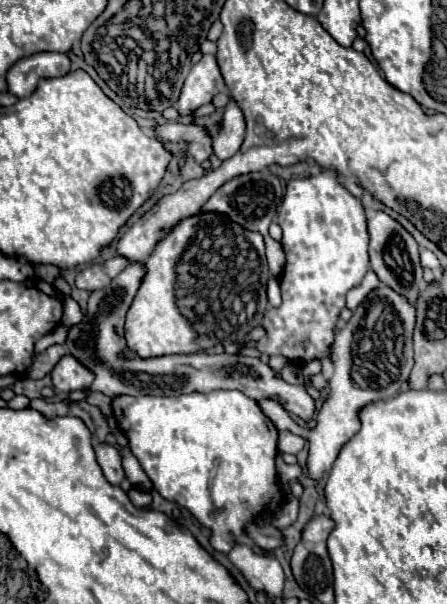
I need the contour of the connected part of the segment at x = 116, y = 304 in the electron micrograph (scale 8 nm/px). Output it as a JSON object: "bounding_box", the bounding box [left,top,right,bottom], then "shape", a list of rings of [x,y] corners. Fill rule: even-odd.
{"bounding_box":[65,263,315,427],"shape":[[[141,263],[127,265],[105,289],[93,291],[87,305],[85,321],[73,325],[67,333],[65,345],[69,353],[83,363],[93,375],[93,389],[101,391],[107,397],[117,395],[167,395],[177,397],[183,393],[199,391],[209,393],[215,389],[239,389],[247,397],[255,401],[275,399],[281,403],[285,411],[291,411],[307,421],[309,427],[315,427],[313,417],[313,399],[301,385],[291,385],[275,375],[275,371],[263,363],[261,359],[251,359],[243,355],[207,355],[207,353],[193,353],[193,355],[163,355],[151,359],[137,359],[137,357],[123,357],[125,353],[125,337],[123,337],[123,323],[125,313],[139,289],[139,283],[145,275]]]}

